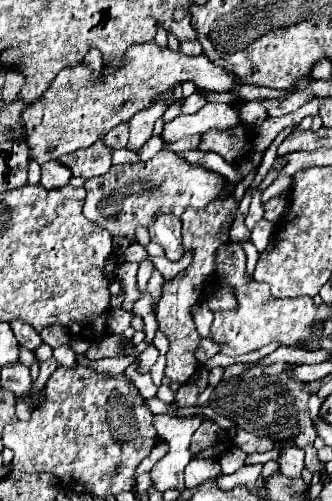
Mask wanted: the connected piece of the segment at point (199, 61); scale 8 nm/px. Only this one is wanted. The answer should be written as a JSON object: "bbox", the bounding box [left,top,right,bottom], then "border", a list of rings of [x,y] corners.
{"bbox":[22,41,242,163],"border":[[[154,41],[128,47],[126,59],[128,61],[124,67],[110,69],[108,75],[98,79],[92,79],[92,69],[84,67],[82,63],[76,67],[64,67],[42,99],[24,109],[22,123],[34,161],[48,163],[76,149],[90,147],[98,141],[98,135],[110,131],[122,121],[128,121],[140,109],[150,107],[156,93],[168,91],[176,87],[176,83],[192,81],[198,89],[210,89],[218,93],[232,91],[242,85],[236,75],[216,67],[204,55],[188,57],[184,53],[174,53],[168,47],[162,49]]]}

